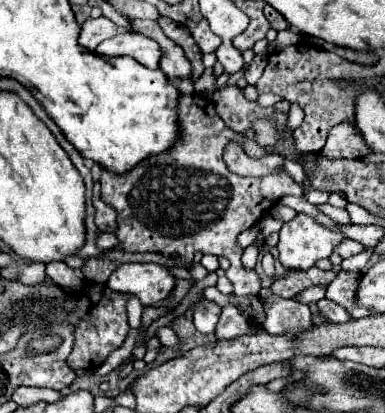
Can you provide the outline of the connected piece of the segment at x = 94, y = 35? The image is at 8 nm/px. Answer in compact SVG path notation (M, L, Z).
M100 16L100 18L86 18L86 22L82 24L82 34L80 34L78 42L80 42L86 50L94 52L96 46L98 46L102 40L116 36L116 32L118 32L116 24L114 24L112 20L108 20L108 18L104 18L104 16Z

